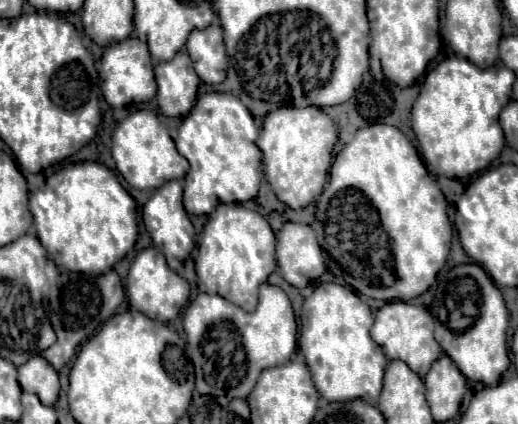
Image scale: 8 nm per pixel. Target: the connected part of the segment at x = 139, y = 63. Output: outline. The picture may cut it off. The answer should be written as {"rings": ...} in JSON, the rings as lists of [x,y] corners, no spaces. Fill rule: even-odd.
{"rings":[[[129,36],[123,42],[117,42],[105,48],[99,62],[99,80],[105,100],[115,108],[127,104],[141,104],[155,96],[155,76],[153,76],[153,60],[149,56],[147,44],[135,36]]]}

